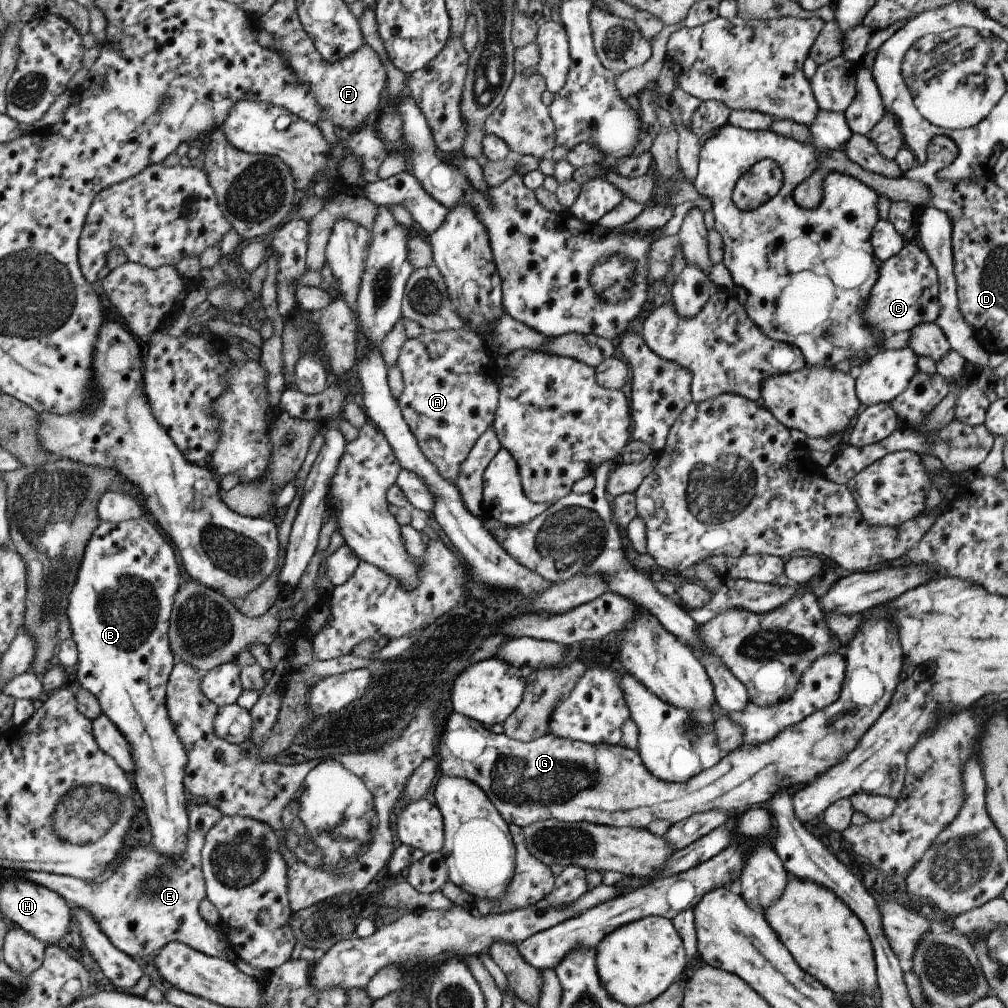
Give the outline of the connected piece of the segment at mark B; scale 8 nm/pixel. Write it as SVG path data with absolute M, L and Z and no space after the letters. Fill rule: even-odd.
M139 517L128 521L121 521L117 524L100 521L91 533L89 540L84 544L84 551L77 567L77 574L69 594L67 595L67 604L65 614L69 621L69 630L71 640L76 646L77 656L75 668L75 684L90 692L99 703L101 712L115 725L120 735L125 738L125 742L129 745L130 755L132 758L132 775L134 786L138 790L139 796L143 798L145 814L151 827L151 846L162 855L168 856L170 859L180 857L183 849L186 848L186 834L188 831L188 818L185 812L185 794L183 794L184 768L187 762L185 747L178 739L178 736L171 726L168 712L165 706L166 682L168 674L172 669L172 665L176 661L170 650L167 631L168 620L172 612L174 594L181 584L181 574L175 563L175 554L171 546L163 540L163 536L159 534L159 530L147 520L147 517Z

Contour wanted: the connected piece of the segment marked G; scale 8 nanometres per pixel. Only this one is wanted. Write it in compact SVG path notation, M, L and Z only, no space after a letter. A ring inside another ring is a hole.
M874 607L875 610L866 617L866 620L862 622L862 625L853 635L853 638L845 645L841 652L845 661L845 672L842 687L835 702L829 704L824 709L814 710L810 715L807 715L802 721L796 722L794 725L788 726L783 730L780 730L777 734L774 734L769 740L765 742L757 743L756 745L741 745L732 751L729 751L723 757L719 759L717 764L714 764L711 768L704 771L699 771L691 778L688 778L682 783L663 782L658 778L655 778L649 771L643 766L640 756L636 750L623 747L620 743L610 745L607 743L589 744L581 741L572 741L566 738L559 738L551 733L540 736L539 738L530 741L520 741L509 738L505 733L495 734L492 731L483 727L480 722L467 718L458 712L448 709L442 716L440 722L439 734L437 741L435 742L435 751L438 753L436 758L436 766L439 768L443 775L449 775L450 777L466 778L471 782L474 782L489 799L489 802L497 809L497 812L504 818L504 821L508 825L517 825L520 829L527 826L529 823L535 821L542 821L545 819L557 819L566 823L576 823L585 821L593 823L594 825L607 825L610 827L631 827L646 829L650 822L660 820L667 821L669 825L676 822L685 820L688 816L695 813L702 813L708 810L718 810L722 813L725 812L741 812L741 810L747 810L749 806L753 804L759 804L760 802L769 801L770 798L775 795L780 789L784 787L802 786L808 785L812 780L815 780L820 774L823 774L829 767L835 766L838 762L841 762L847 754L852 751L852 748L857 744L860 738L868 732L869 727L879 718L880 714L887 708L889 701L892 698L893 691L896 689L899 672L901 670L901 652L899 646L897 646L897 636L895 636L895 630L889 626L890 622L887 622L887 614L883 612L883 608Z

